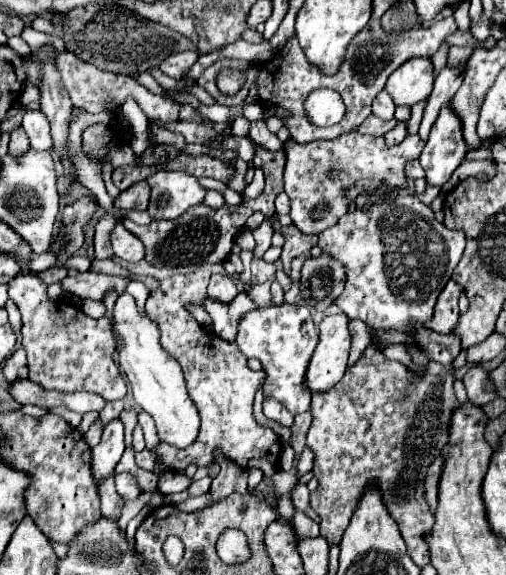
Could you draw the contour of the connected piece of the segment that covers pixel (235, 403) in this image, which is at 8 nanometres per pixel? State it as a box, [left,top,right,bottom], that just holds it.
[146,271,280,477]

